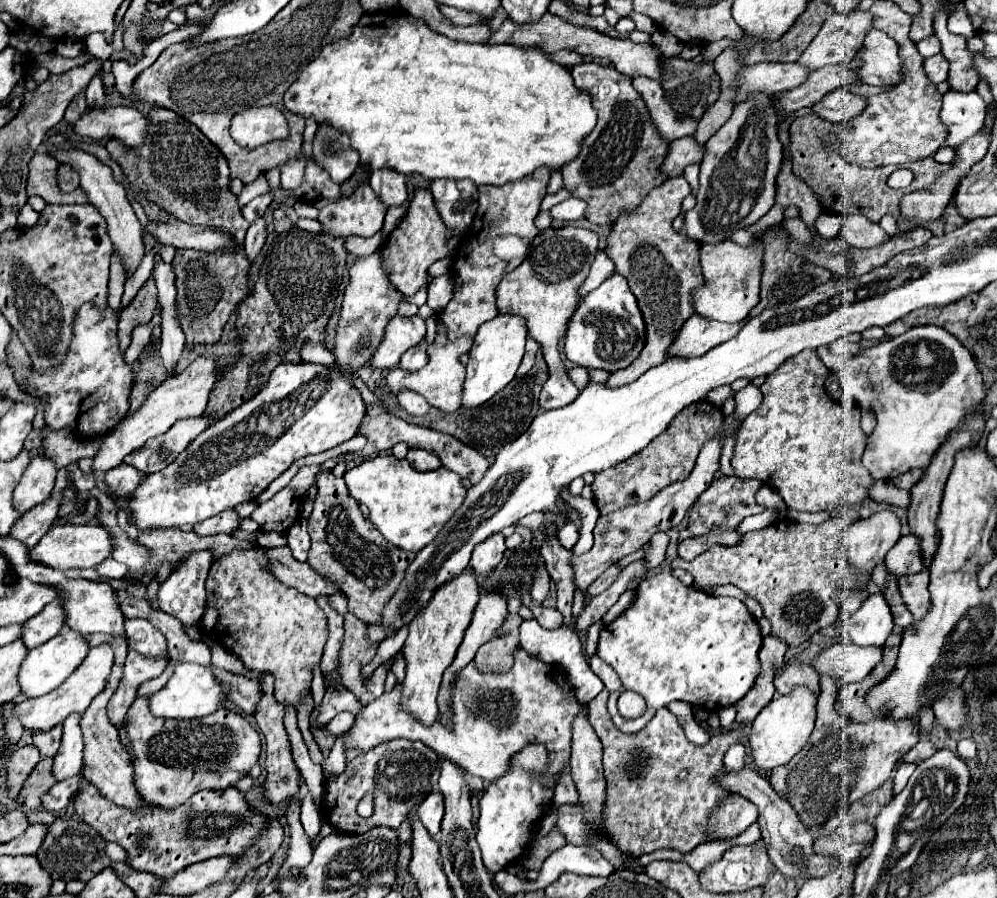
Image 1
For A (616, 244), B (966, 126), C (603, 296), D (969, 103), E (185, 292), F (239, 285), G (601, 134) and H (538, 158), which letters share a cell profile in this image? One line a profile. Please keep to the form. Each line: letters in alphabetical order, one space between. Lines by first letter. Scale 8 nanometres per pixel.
A
B D
C
E F
G
H

